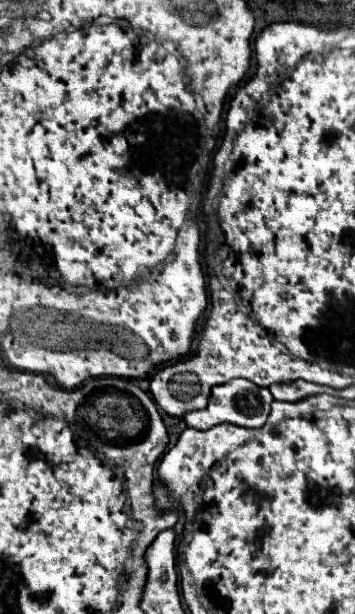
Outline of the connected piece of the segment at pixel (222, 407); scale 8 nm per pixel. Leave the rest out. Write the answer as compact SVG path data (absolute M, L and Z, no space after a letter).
M235 379L235 381L227 381L219 387L215 387L211 391L211 397L209 397L209 405L201 411L187 411L183 415L187 427L193 427L193 429L211 429L215 425L221 425L221 423L233 423L233 425L239 425L239 427L249 427L249 429L257 429L257 427L263 427L267 417L269 417L269 411L271 411L271 403L273 403L273 395L269 393L269 389L263 389L251 381L245 381L245 379Z

